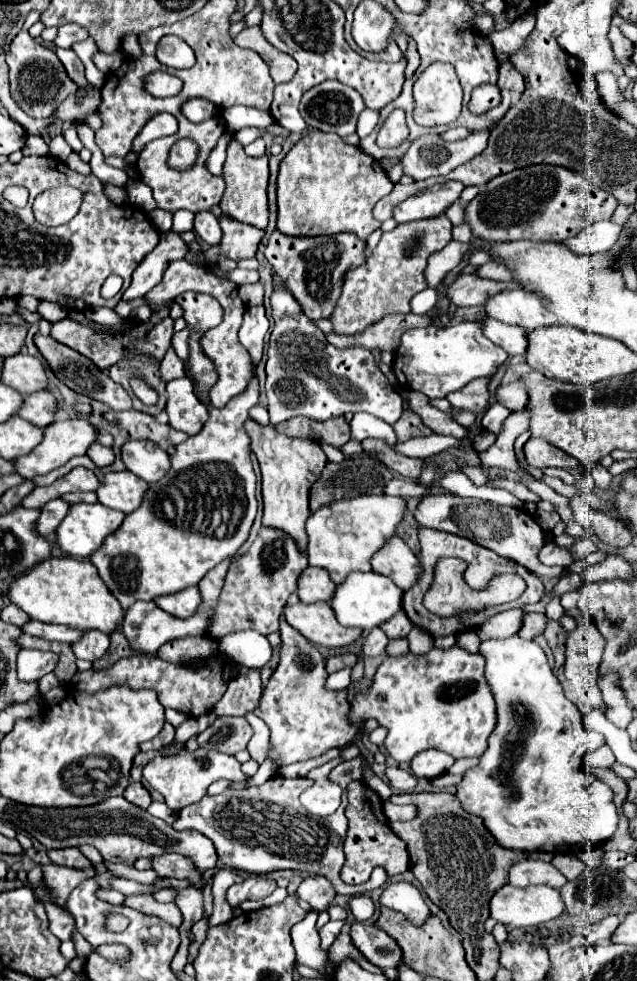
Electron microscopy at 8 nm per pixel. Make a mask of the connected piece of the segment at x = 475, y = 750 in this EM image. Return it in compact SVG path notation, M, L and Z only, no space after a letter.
M453 647L449 651L431 649L423 657L405 655L405 657L387 657L371 683L371 687L365 693L357 693L351 705L351 723L361 725L363 721L375 717L379 725L389 729L389 735L385 739L385 749L391 753L391 757L397 763L409 763L419 751L425 749L439 749L455 759L461 757L481 757L487 749L487 739L491 731L497 725L497 713L495 713L495 699L491 693L491 687L485 679L485 661L479 653L467 653L461 647Z

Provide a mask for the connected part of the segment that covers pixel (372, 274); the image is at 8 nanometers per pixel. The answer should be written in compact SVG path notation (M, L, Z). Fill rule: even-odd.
M447 217L441 219L423 219L415 223L397 225L393 231L383 233L379 245L369 255L365 265L351 269L345 277L343 293L339 303L331 315L331 323L335 333L355 335L367 329L371 323L381 321L391 313L409 313L409 301L415 293L427 287L425 267L431 253L443 249L451 237L451 221Z

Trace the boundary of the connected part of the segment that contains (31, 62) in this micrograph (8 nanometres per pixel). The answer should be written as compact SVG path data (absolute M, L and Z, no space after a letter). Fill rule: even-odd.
M19 31L15 41L11 43L11 49L7 53L7 65L9 65L9 81L11 81L11 97L17 101L17 105L29 115L37 119L45 119L55 113L55 109L65 101L71 93L75 93L79 87L69 79L65 67L61 65L59 57L51 47L45 47L37 39L33 39L27 31Z

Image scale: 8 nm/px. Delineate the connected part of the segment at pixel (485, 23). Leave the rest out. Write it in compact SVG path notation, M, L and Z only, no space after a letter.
M477 14L474 19L474 27L479 33L486 36L489 36L495 31L493 18L488 14Z

